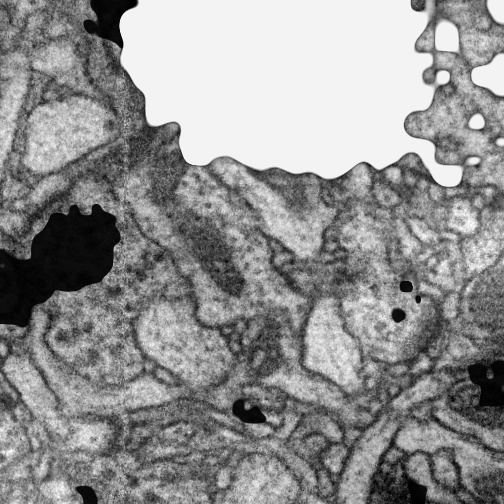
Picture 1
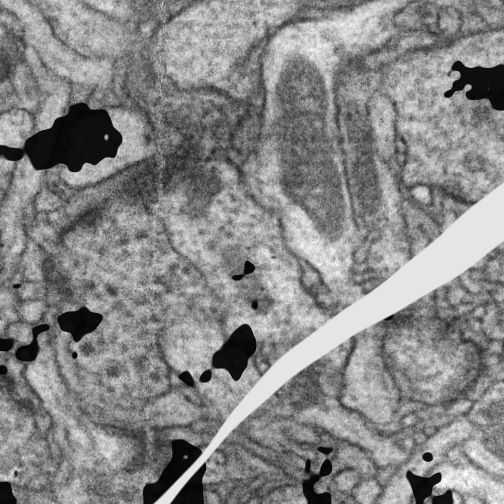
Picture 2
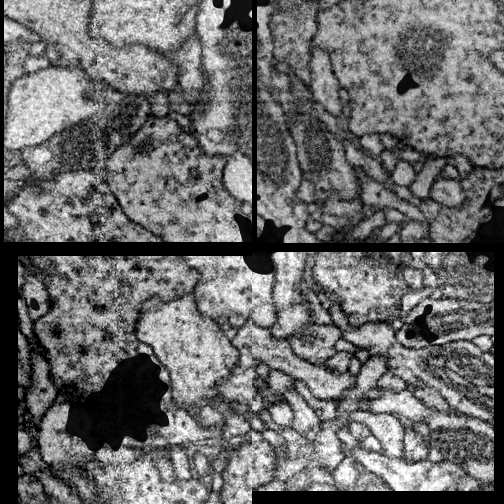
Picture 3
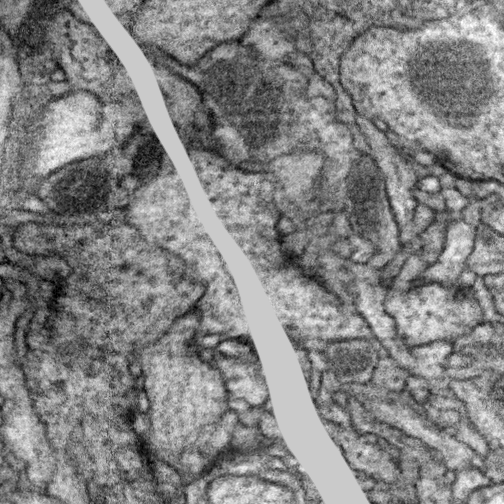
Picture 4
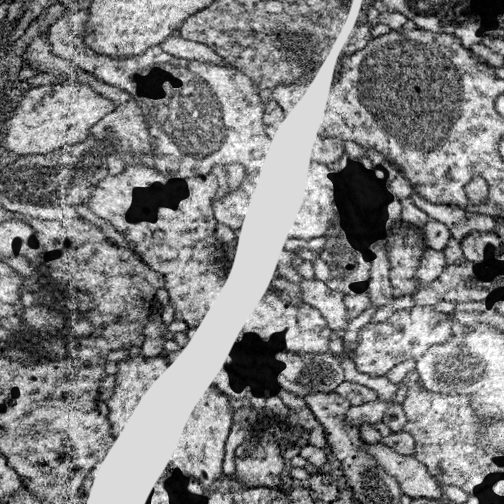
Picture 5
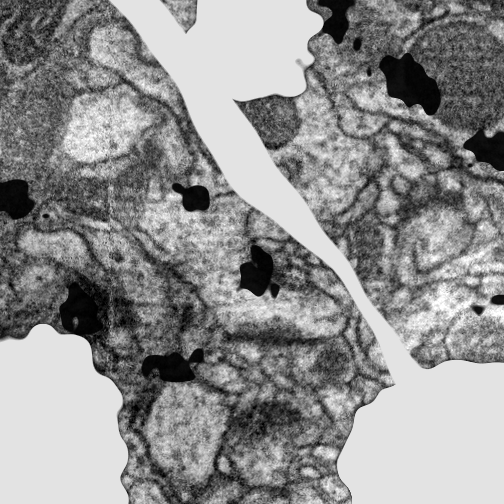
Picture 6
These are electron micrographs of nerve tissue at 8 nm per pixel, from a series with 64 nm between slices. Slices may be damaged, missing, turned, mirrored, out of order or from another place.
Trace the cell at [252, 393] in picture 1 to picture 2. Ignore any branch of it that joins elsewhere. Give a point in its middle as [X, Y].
[300, 435]

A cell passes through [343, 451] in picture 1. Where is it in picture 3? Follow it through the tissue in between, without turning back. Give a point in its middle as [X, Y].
[306, 418]

